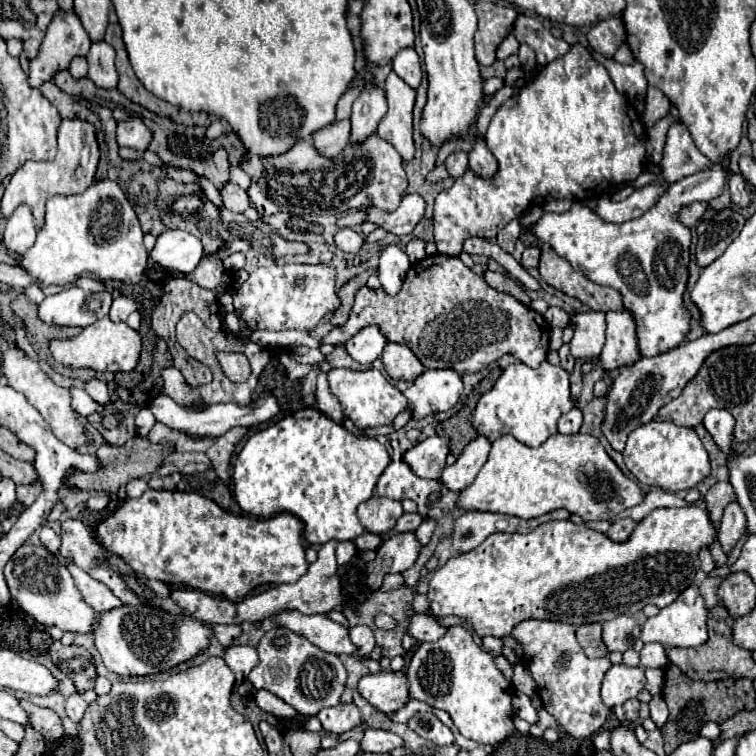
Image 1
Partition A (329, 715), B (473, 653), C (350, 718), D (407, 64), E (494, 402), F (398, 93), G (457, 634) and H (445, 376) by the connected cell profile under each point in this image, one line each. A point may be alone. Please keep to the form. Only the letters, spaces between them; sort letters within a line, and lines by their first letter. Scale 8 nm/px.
A C
B G
D
E
F
H

